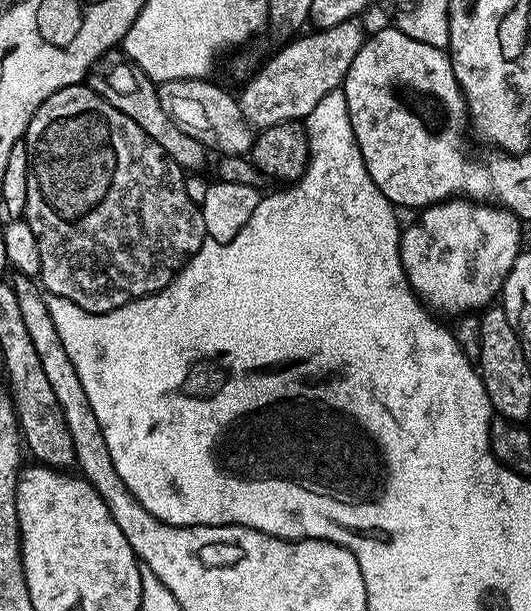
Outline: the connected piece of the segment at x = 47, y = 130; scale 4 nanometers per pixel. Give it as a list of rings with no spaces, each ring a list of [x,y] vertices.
[[[75,83],[46,97],[38,113],[34,113],[34,117],[29,121],[22,142],[28,150],[28,188],[26,209],[22,217],[28,222],[30,229],[34,229],[34,237],[38,237],[38,283],[49,296],[74,301],[76,307],[86,309],[92,314],[113,311],[124,307],[131,299],[140,299],[161,291],[203,245],[206,238],[204,218],[197,203],[190,201],[190,196],[186,194],[185,172],[165,153],[162,145],[158,145],[158,141],[151,139],[137,123],[130,121],[126,113],[118,113],[118,109],[114,109],[114,105],[110,105],[98,92],[92,90],[91,86]]]

